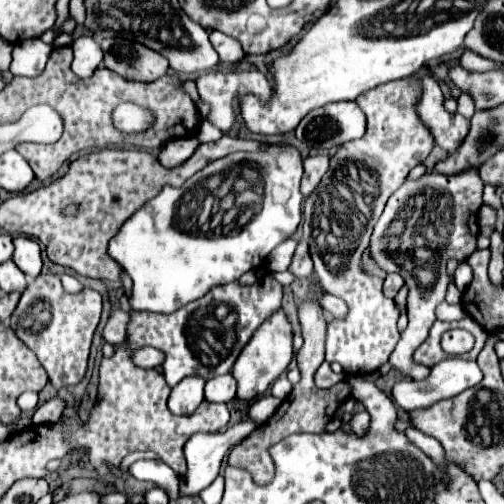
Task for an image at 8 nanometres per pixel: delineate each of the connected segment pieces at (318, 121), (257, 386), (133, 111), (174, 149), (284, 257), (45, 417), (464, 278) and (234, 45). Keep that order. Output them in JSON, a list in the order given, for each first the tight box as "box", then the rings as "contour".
[{"box":[295,102,365,150],"contour":[[[333,102],[311,110],[295,128],[297,140],[309,148],[329,150],[365,132],[365,116],[355,102]]]},{"box":[233,308,293,400],"contour":[[[283,308],[275,310],[267,322],[263,322],[263,328],[251,336],[247,342],[247,348],[239,354],[239,360],[233,364],[233,376],[237,380],[237,398],[241,400],[253,400],[255,396],[261,396],[289,366],[293,358],[293,328],[287,320]]]},{"box":[113,104,155,134],"contour":[[[119,104],[113,112],[113,124],[117,130],[125,132],[125,134],[135,134],[135,132],[145,132],[145,128],[149,128],[155,122],[153,112],[149,112],[143,106],[137,104]]]},{"box":[159,136,199,168],"contour":[[[189,136],[189,138],[179,138],[179,140],[169,140],[161,152],[159,152],[159,162],[165,168],[175,168],[183,162],[187,162],[187,158],[191,158],[191,154],[195,152],[195,148],[199,146],[197,136]]]},{"box":[267,240,297,272],"contour":[[[285,240],[283,244],[279,244],[271,256],[267,256],[267,268],[271,272],[281,272],[281,270],[287,270],[289,264],[291,264],[291,258],[293,258],[293,252],[295,252],[295,246],[297,242],[295,240]]]},{"box":[33,398,67,424],"contour":[[[51,398],[45,404],[41,404],[35,414],[33,414],[33,424],[49,424],[49,422],[57,422],[63,416],[67,402],[63,398]]]},{"box":[455,262,471,292],"contour":[[[463,262],[463,264],[459,264],[457,266],[457,270],[455,270],[455,286],[463,292],[463,288],[471,282],[471,268],[467,266],[467,262]]]},{"box":[211,30,245,64],"contour":[[[219,30],[211,32],[211,44],[217,50],[221,62],[225,62],[225,64],[237,64],[245,58],[245,52],[243,52],[241,44],[235,38],[231,38],[231,36],[227,36]]]}]

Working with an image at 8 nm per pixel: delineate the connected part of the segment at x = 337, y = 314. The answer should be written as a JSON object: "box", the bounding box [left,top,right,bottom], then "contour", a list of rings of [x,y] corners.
{"box":[319,294,347,318],"contour":[[[325,294],[325,296],[319,298],[319,302],[329,314],[333,314],[333,318],[343,318],[347,314],[347,304],[343,304],[343,300],[339,300],[335,296]]]}

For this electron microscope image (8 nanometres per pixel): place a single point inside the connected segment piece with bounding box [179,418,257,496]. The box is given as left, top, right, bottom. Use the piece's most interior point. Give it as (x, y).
(204, 452)

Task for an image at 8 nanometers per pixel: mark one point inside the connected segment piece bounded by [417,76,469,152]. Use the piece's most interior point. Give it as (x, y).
(449, 129)

